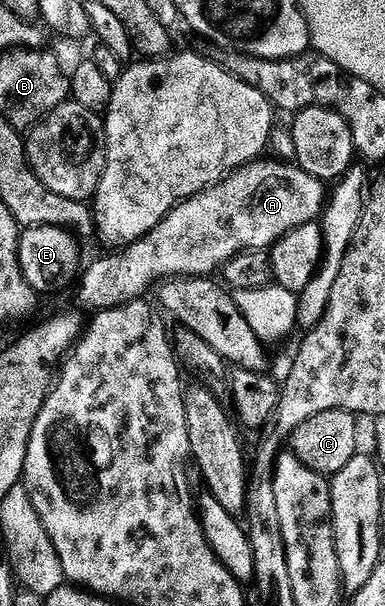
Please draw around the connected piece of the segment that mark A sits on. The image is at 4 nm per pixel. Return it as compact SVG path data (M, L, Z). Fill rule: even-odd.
M257 161L254 163L248 163L244 167L241 167L239 171L234 174L229 175L224 182L217 185L217 187L211 187L206 191L196 191L185 203L179 203L173 211L165 217L162 222L160 222L157 227L150 232L150 234L145 235L143 239L139 239L137 243L125 246L123 248L124 255L112 255L109 259L100 259L94 262L88 269L87 267L83 270L81 274L79 283L80 291L78 293L81 301L94 307L96 311L108 310L114 308L117 305L123 305L125 303L135 303L137 301L143 300L144 295L148 290L155 288L157 284L161 281L167 281L169 279L178 279L181 277L208 277L216 271L223 268L225 265L229 264L234 258L239 255L243 255L247 252L255 251L268 251L269 249L275 247L279 239L283 239L289 231L298 229L302 225L307 223L317 222L323 216L324 208L326 206L326 191L324 195L325 184L321 180L317 179L315 175L306 173L303 168L297 165L293 165L291 162L288 163L264 163L265 161Z

